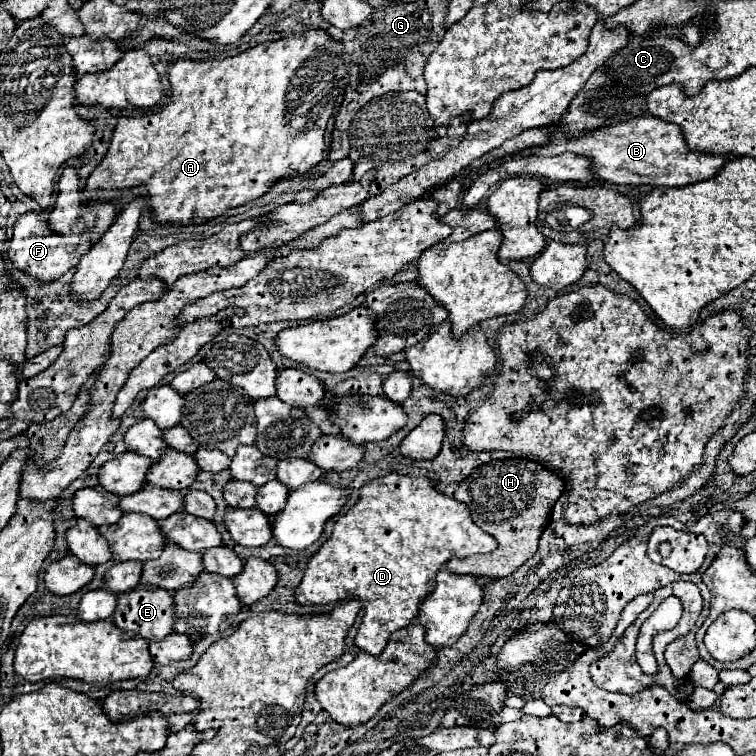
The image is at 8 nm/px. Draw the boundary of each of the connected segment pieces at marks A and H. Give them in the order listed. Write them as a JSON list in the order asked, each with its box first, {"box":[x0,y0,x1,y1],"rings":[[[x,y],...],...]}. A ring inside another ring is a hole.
[{"box":[81,29,349,225],"rings":[[[309,29],[305,33],[299,33],[299,35],[287,35],[287,37],[281,37],[277,41],[265,41],[265,43],[259,43],[255,47],[249,47],[233,57],[227,57],[227,59],[213,59],[213,61],[193,61],[193,59],[177,59],[171,67],[169,67],[169,83],[173,87],[173,93],[171,93],[171,99],[169,99],[169,105],[163,107],[161,111],[157,113],[149,113],[149,115],[143,115],[143,117],[119,117],[117,121],[117,127],[113,131],[113,139],[111,139],[111,145],[109,145],[109,151],[107,155],[103,157],[103,161],[95,167],[95,171],[89,175],[89,181],[87,181],[87,190],[81,191],[81,203],[85,201],[101,201],[100,196],[96,194],[97,187],[101,189],[127,189],[127,187],[135,187],[135,185],[147,185],[147,191],[149,191],[149,211],[153,215],[155,221],[159,223],[181,223],[181,225],[189,225],[189,223],[203,223],[207,219],[213,219],[213,217],[219,217],[221,213],[225,213],[229,207],[239,207],[251,199],[257,199],[261,197],[263,193],[267,193],[269,185],[281,177],[291,177],[291,175],[303,175],[307,173],[311,167],[315,167],[315,163],[319,163],[323,159],[323,153],[325,153],[325,127],[327,127],[327,121],[335,109],[335,103],[339,101],[339,97],[343,95],[345,87],[347,87],[347,75],[349,75],[349,63],[345,59],[345,53],[343,53],[343,41],[337,41],[333,39],[327,31],[323,29]],[[289,87],[289,103],[293,103],[295,107],[299,105],[299,111],[301,113],[301,119],[288,119],[287,101],[285,95],[288,92]],[[301,121],[301,127],[299,129],[291,129],[291,123],[299,123]]]},{"box":[445,459,563,579],"rings":[[[501,459],[489,461],[477,467],[467,479],[463,479],[453,493],[453,497],[467,505],[471,517],[481,525],[483,531],[497,539],[497,549],[489,555],[475,555],[467,559],[449,559],[445,567],[461,575],[481,575],[489,579],[501,579],[511,575],[519,565],[523,565],[535,551],[537,541],[549,523],[551,509],[559,495],[563,493],[563,481],[527,459]]]}]

